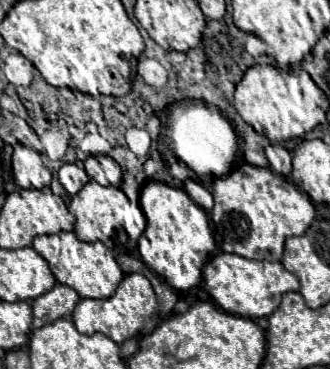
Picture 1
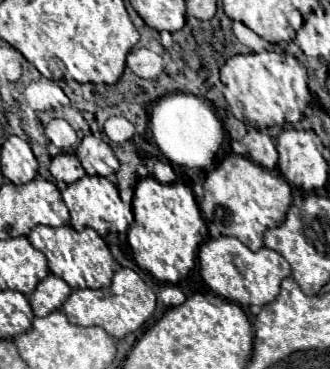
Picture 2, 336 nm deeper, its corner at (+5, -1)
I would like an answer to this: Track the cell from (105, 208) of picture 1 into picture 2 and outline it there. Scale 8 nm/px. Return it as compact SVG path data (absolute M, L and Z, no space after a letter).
M83 176L81 180L69 184L63 190L63 200L69 208L71 214L71 226L75 230L83 230L83 228L93 228L99 236L105 236L109 232L125 232L131 224L129 212L123 204L123 200L119 198L117 188L103 176Z

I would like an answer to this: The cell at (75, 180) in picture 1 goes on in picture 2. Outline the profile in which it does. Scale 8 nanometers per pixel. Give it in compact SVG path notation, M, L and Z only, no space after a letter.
M57 154L57 156L53 156L49 172L53 174L53 178L57 182L65 182L65 184L77 182L79 178L85 176L85 170L83 170L83 166L81 166L81 162L77 160L75 154Z

